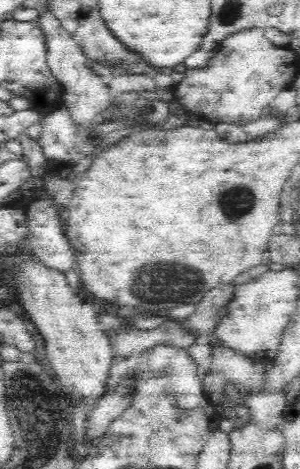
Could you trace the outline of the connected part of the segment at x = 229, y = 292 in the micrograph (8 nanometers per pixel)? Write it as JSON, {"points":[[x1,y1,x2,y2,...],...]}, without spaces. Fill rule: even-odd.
{"points":[[218,285,204,295,194,312,187,317,185,326,198,335,199,342,207,343,207,339,212,339,212,329,219,319,220,307,227,305,234,292,234,285]]}

